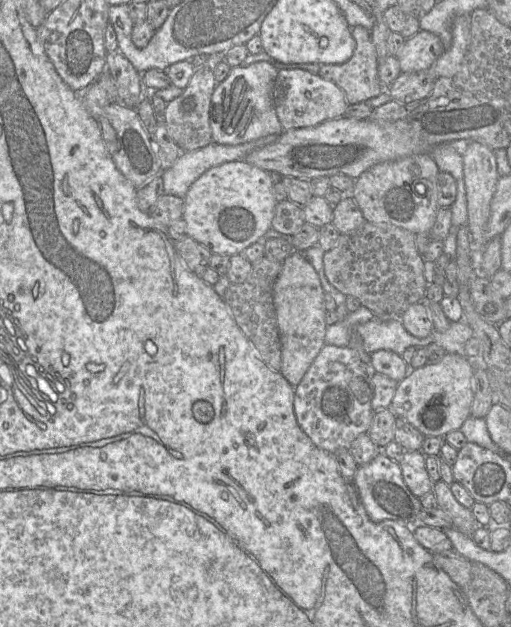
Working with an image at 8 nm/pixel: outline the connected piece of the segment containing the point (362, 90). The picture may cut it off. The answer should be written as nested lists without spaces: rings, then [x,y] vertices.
[[[357,25],[351,28],[351,34],[356,42],[352,57],[343,64],[319,64],[320,70],[318,73],[321,78],[335,83],[344,92],[350,105],[377,97],[386,88],[378,77],[378,58],[372,43],[371,31]]]

